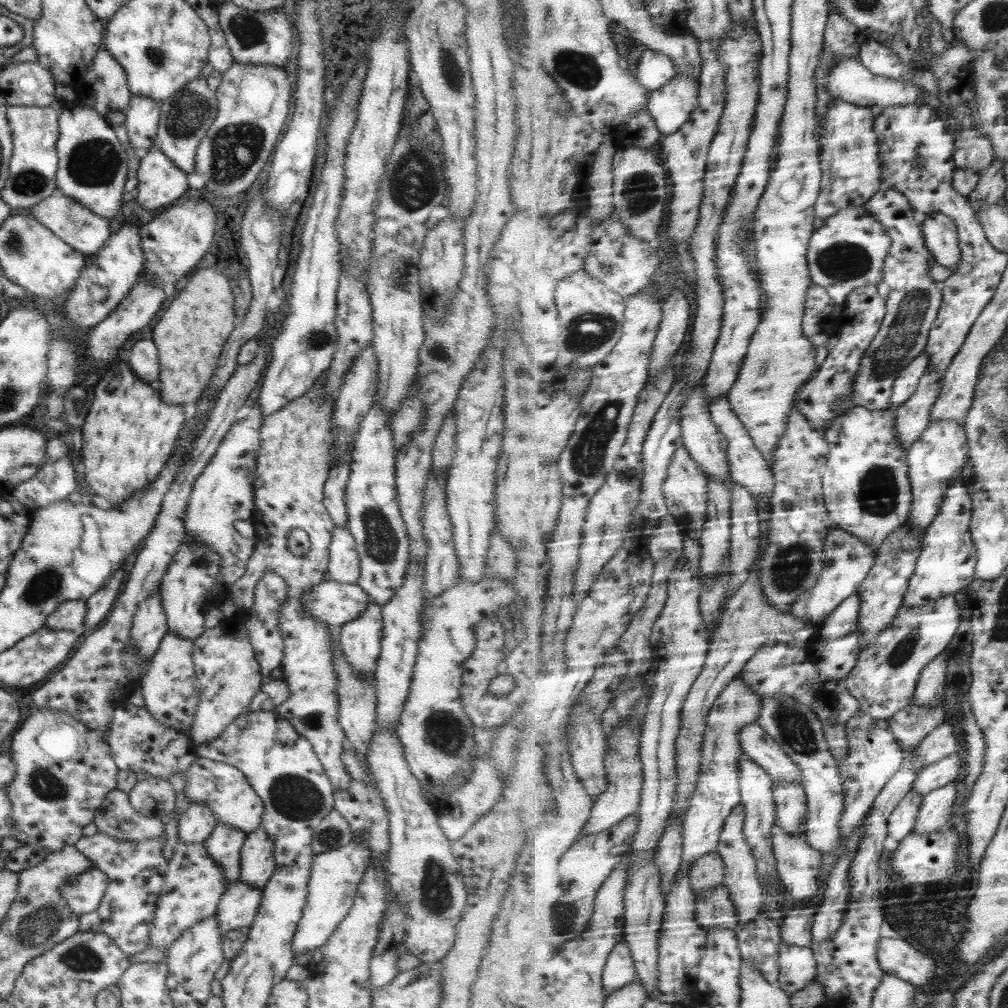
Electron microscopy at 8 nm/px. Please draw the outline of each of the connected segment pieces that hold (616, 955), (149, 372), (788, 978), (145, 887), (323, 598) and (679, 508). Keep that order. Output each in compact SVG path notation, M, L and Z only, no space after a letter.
M624 939L612 952L604 973L604 984L607 995L610 996L620 989L632 984L639 976L635 956Z
M140 339L133 345L128 365L144 382L150 382L154 388L160 386L158 348L156 348L156 344L152 344L152 340Z
M783 942L780 963L782 976L778 985L792 995L817 980L819 962L811 947L789 946Z
M98 831L92 836L82 835L74 847L109 879L105 896L96 911L102 920L100 932L107 933L129 958L147 950L151 942L150 930L153 928L154 912L168 870L168 862L162 855L164 846L160 838L122 842L112 838L109 833Z
M324 578L304 592L302 605L318 621L326 621L335 629L358 618L372 600L358 583L340 584Z
M685 446L675 456L668 481L664 486L664 494L668 500L671 514L677 518L685 539L701 539L708 510L710 510L710 480L700 469L700 466L691 458Z

